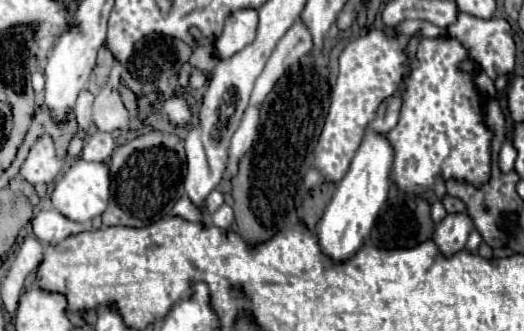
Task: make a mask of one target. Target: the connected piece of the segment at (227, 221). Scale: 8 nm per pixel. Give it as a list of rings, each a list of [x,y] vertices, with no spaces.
[[[223,204],[223,206],[213,214],[211,220],[217,224],[217,228],[221,228],[221,230],[229,230],[229,228],[233,226],[233,222],[235,222],[233,208],[227,206],[227,204]]]

